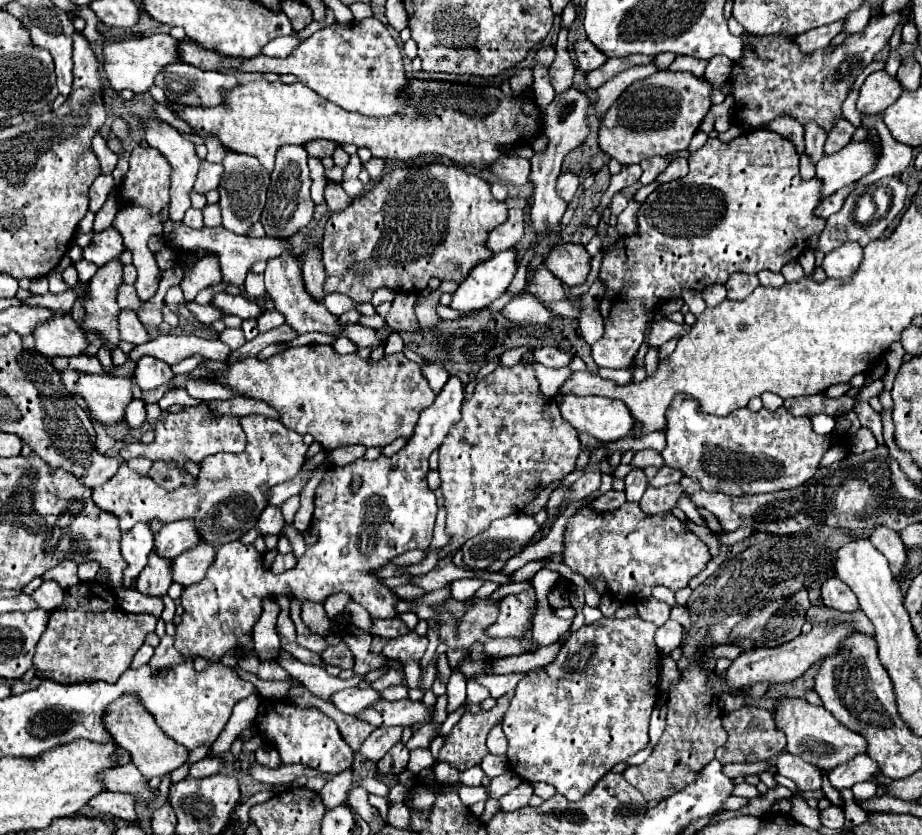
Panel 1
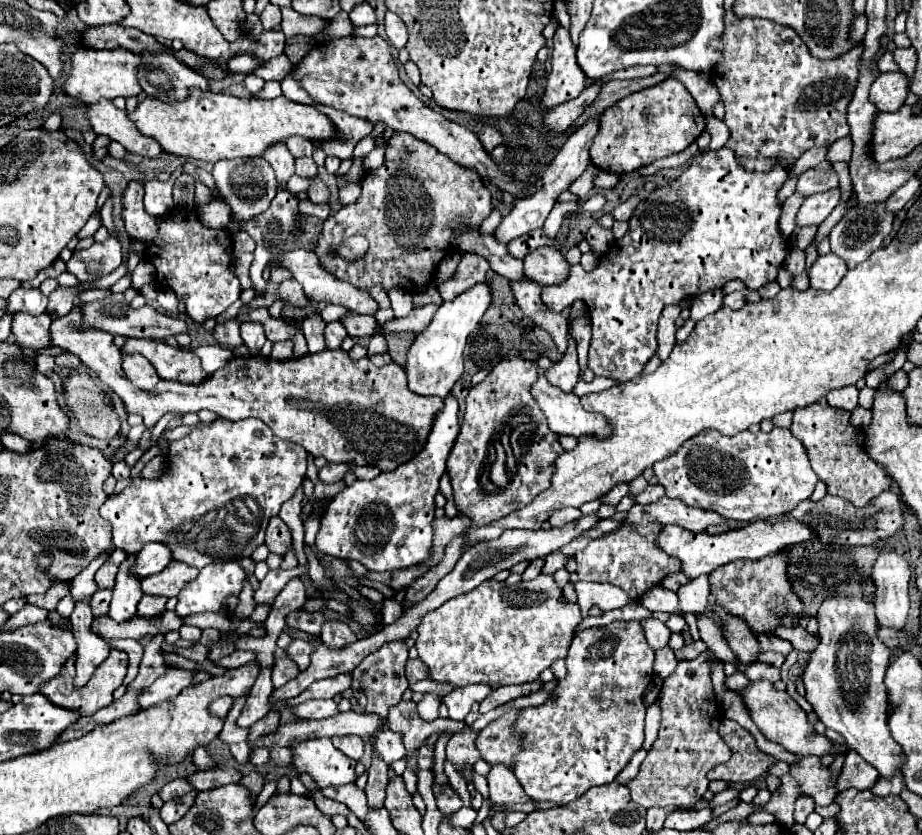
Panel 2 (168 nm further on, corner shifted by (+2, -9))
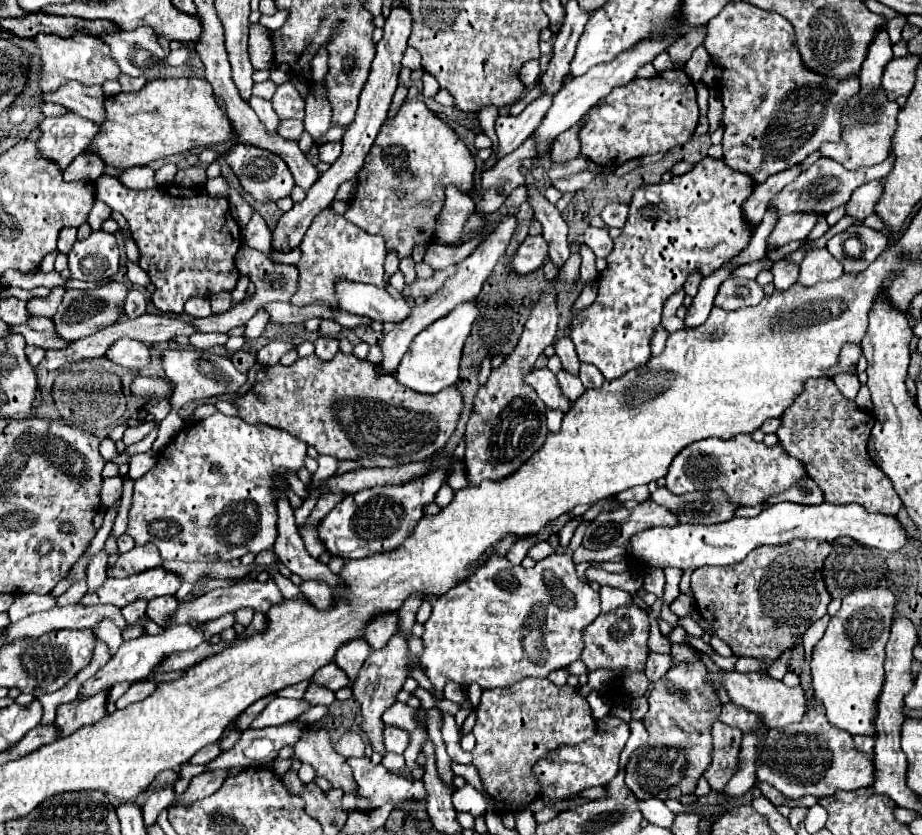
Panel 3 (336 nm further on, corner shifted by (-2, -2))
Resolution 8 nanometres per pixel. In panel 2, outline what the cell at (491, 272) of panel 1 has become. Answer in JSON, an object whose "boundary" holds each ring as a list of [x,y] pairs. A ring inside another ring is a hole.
{"boundary":[[[482,281],[474,287],[470,287],[466,293],[460,293],[454,301],[442,303],[432,319],[432,323],[416,335],[408,359],[406,359],[406,373],[408,373],[408,387],[410,391],[418,395],[436,395],[446,397],[452,389],[452,385],[460,379],[464,371],[464,347],[468,335],[474,331],[474,327],[480,323],[482,315],[492,303],[492,289],[488,281]]]}

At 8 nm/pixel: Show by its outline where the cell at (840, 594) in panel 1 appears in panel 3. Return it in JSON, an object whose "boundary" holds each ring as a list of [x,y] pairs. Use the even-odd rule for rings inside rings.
{"boundary":[[[888,588],[856,590],[844,598],[838,614],[830,618],[826,634],[814,646],[812,662],[810,662],[814,696],[818,700],[822,700],[822,704],[826,708],[828,722],[840,730],[850,732],[852,736],[854,734],[876,736],[876,726],[872,724],[874,712],[876,712],[874,704],[884,686],[884,648],[886,648],[890,626],[894,620],[894,610],[896,610],[896,596],[892,590],[888,590]]]}

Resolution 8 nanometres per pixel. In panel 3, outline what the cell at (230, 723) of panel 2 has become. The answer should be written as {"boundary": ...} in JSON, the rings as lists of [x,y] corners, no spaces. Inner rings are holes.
{"boundary":[[[274,698],[252,722],[250,728],[268,728],[268,726],[282,726],[286,722],[292,722],[298,718],[304,710],[308,710],[310,704],[304,700],[292,700],[292,698]]]}

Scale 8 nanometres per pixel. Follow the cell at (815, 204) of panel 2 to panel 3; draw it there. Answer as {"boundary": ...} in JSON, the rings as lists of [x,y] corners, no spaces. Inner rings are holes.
{"boundary":[[[784,214],[778,218],[774,230],[766,240],[766,250],[780,248],[794,240],[806,240],[810,230],[814,228],[818,216],[816,214]]]}

